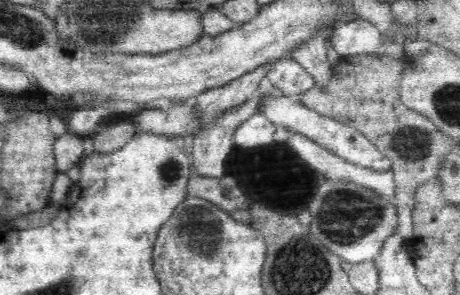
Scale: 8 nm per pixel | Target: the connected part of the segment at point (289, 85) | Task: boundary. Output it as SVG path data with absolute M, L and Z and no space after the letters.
M289 56L272 62L267 77L273 89L284 96L295 98L316 89L312 75Z

